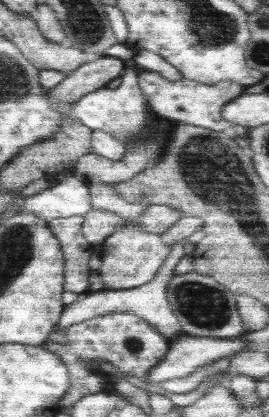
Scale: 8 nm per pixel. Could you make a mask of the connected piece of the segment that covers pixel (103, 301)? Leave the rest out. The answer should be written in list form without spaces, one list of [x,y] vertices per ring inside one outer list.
[[[182,239],[182,241],[178,241],[178,243],[170,249],[166,260],[162,262],[162,268],[160,268],[160,271],[152,278],[152,281],[132,289],[117,288],[114,290],[104,289],[98,292],[88,292],[87,296],[81,301],[64,307],[53,330],[62,332],[66,327],[70,327],[70,325],[74,323],[110,312],[132,312],[134,315],[147,321],[170,342],[178,339],[180,335],[183,335],[183,332],[178,323],[178,318],[176,318],[176,314],[174,314],[174,311],[170,308],[170,303],[168,303],[168,298],[166,298],[166,291],[168,291],[169,275],[174,273],[174,267],[176,267],[180,259],[186,255],[184,249],[186,243],[188,243],[188,239]]]

